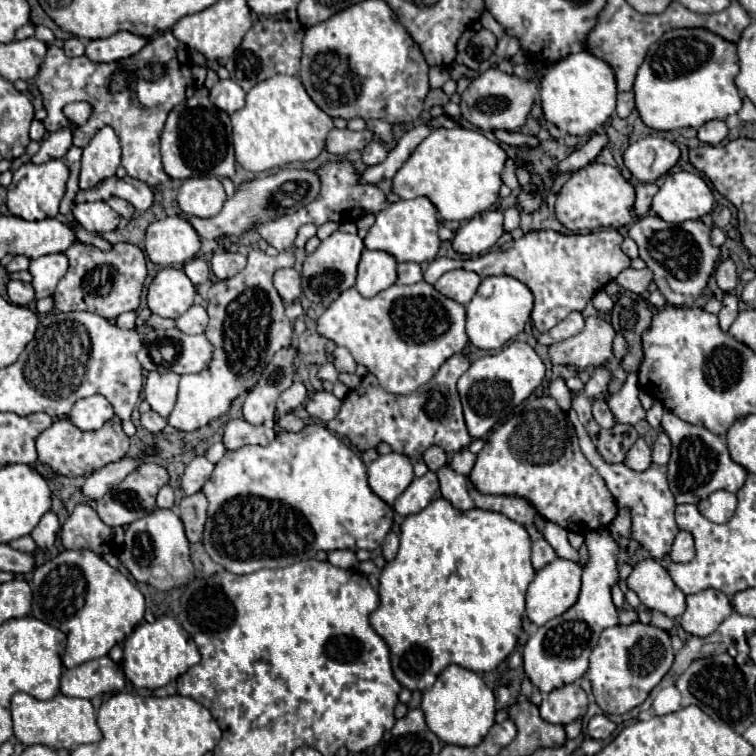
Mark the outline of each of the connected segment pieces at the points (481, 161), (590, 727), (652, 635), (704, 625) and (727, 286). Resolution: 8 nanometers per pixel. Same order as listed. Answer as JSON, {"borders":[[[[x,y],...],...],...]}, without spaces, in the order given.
{"borders":[[[[435,128],[397,170],[391,190],[403,200],[417,196],[429,198],[443,220],[469,220],[475,214],[489,210],[499,200],[505,160],[505,150],[485,138],[479,130]]],[[[593,716],[587,724],[587,736],[593,738],[593,740],[599,740],[599,742],[607,742],[611,740],[615,732],[615,724],[607,718],[607,716]]],[[[629,624],[613,626],[603,630],[595,650],[589,658],[587,678],[593,686],[593,696],[597,706],[605,714],[625,714],[645,702],[649,692],[661,682],[673,664],[673,650],[669,634],[651,624]]],[[[703,590],[687,596],[681,626],[693,636],[709,636],[733,612],[729,598],[719,590]]],[[[725,260],[717,266],[715,270],[715,278],[717,278],[717,286],[723,290],[723,292],[731,292],[735,286],[737,286],[737,272],[735,272],[735,264],[733,260]]]]}

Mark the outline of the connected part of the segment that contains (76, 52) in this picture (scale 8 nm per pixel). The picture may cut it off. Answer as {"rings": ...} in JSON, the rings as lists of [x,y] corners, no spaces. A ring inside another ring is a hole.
{"rings":[[[69,38],[69,40],[65,40],[63,50],[65,50],[65,54],[67,54],[69,58],[73,58],[73,56],[83,56],[83,54],[85,54],[85,42],[79,40],[79,38]]]}

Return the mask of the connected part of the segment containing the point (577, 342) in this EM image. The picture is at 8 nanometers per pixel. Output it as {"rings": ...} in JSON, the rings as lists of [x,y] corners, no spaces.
{"rings":[[[591,316],[591,318],[585,320],[585,328],[579,334],[575,334],[575,336],[563,340],[563,342],[557,342],[557,344],[549,346],[549,360],[553,364],[565,364],[565,366],[575,366],[575,368],[587,368],[587,366],[601,366],[601,364],[605,364],[605,366],[611,368],[614,379],[609,384],[609,392],[618,392],[619,388],[623,386],[625,378],[627,378],[627,372],[621,368],[619,360],[611,352],[613,338],[615,338],[613,326],[609,322],[605,322],[603,318],[599,318],[599,316]]]}

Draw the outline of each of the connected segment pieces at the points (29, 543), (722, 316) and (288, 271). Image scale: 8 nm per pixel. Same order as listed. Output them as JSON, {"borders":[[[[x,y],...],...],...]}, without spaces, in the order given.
{"borders":[[[[23,536],[23,538],[17,538],[13,542],[9,542],[11,548],[15,550],[21,550],[21,552],[35,552],[37,546],[35,546],[35,540],[31,536]]],[[[725,294],[723,306],[721,306],[719,314],[717,314],[717,316],[719,316],[719,326],[721,326],[723,332],[729,330],[729,326],[731,326],[733,320],[737,318],[737,314],[739,314],[739,300],[737,300],[733,294]]],[[[279,268],[273,274],[273,284],[285,302],[295,302],[301,296],[301,274],[295,268]]]]}

